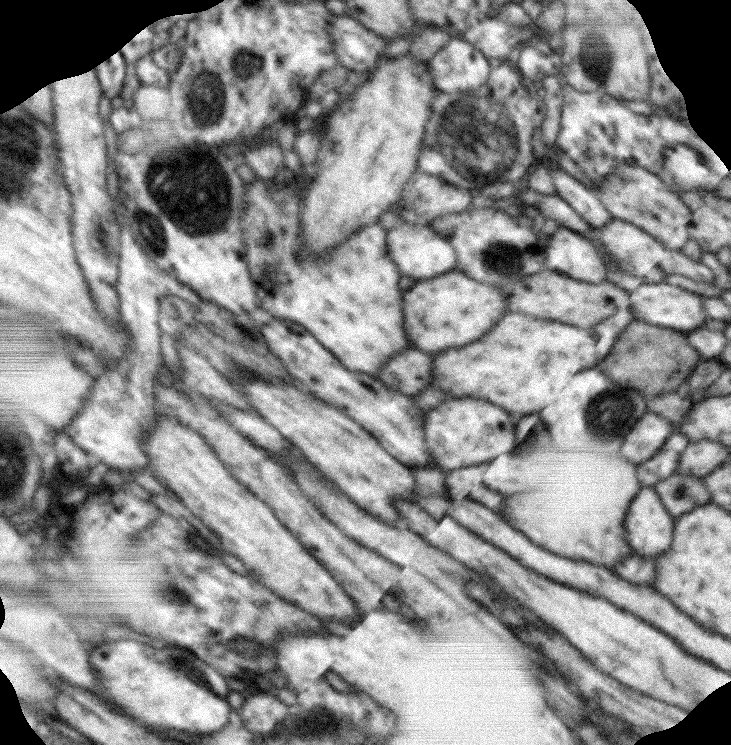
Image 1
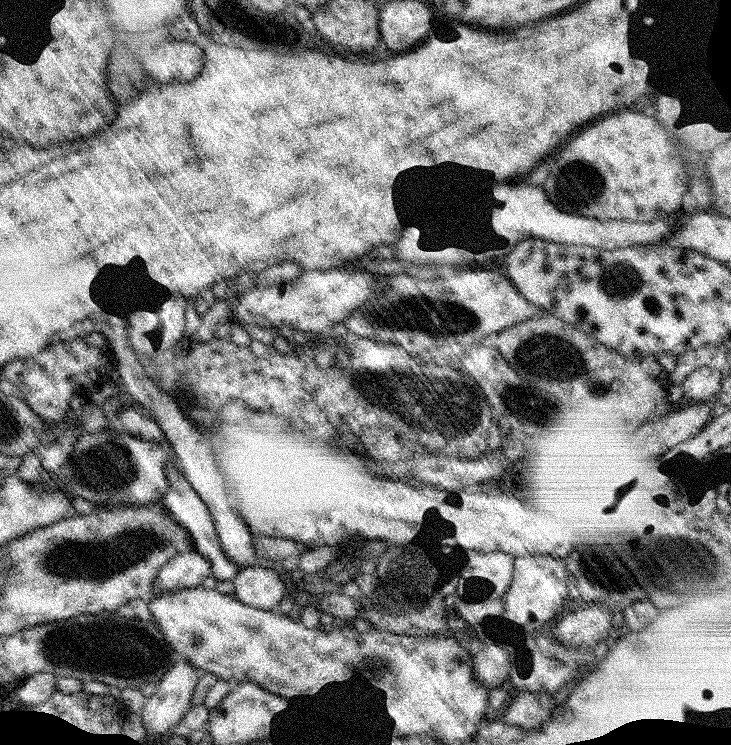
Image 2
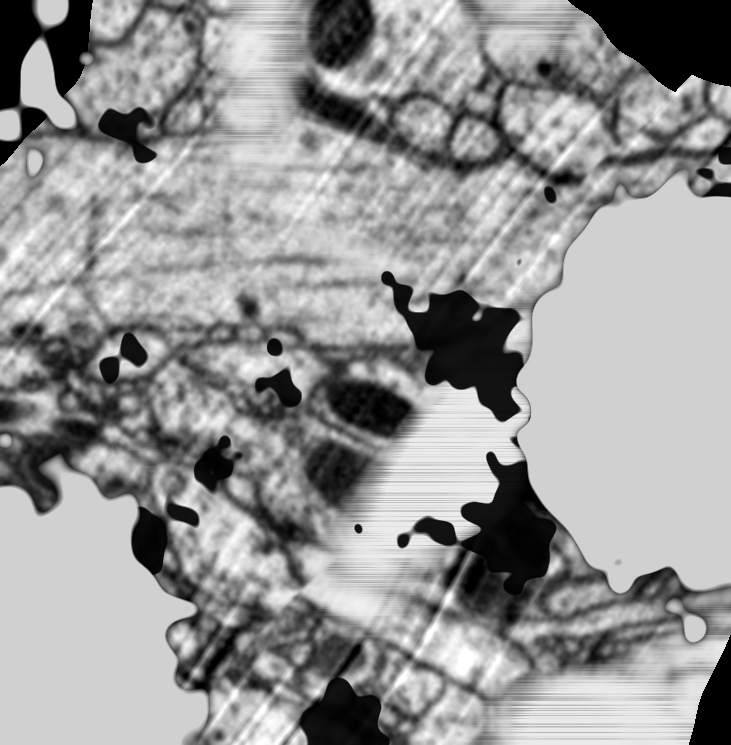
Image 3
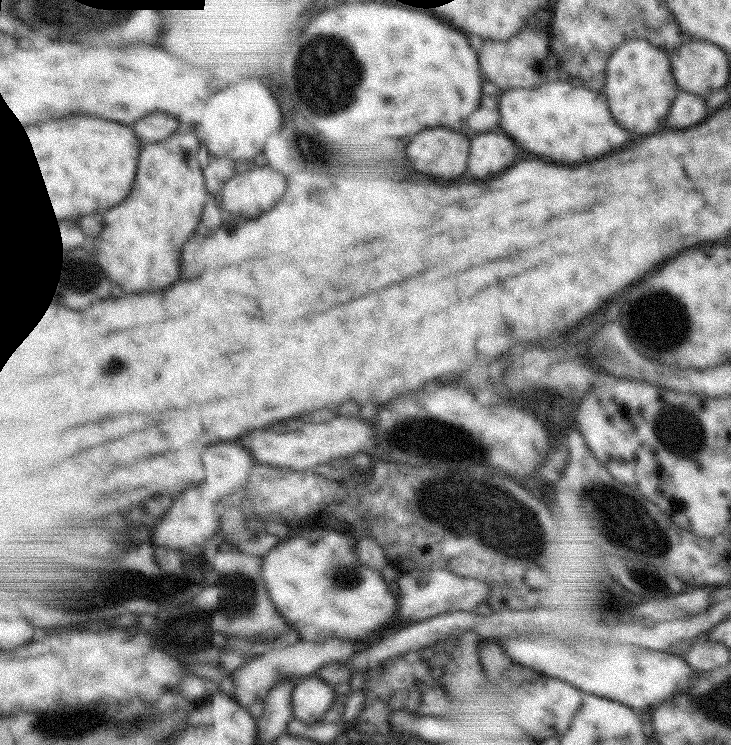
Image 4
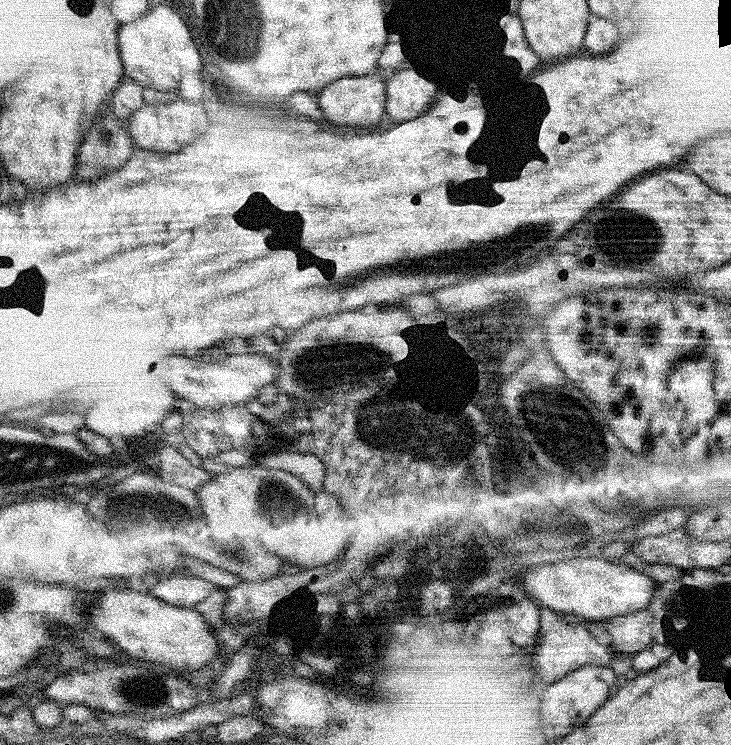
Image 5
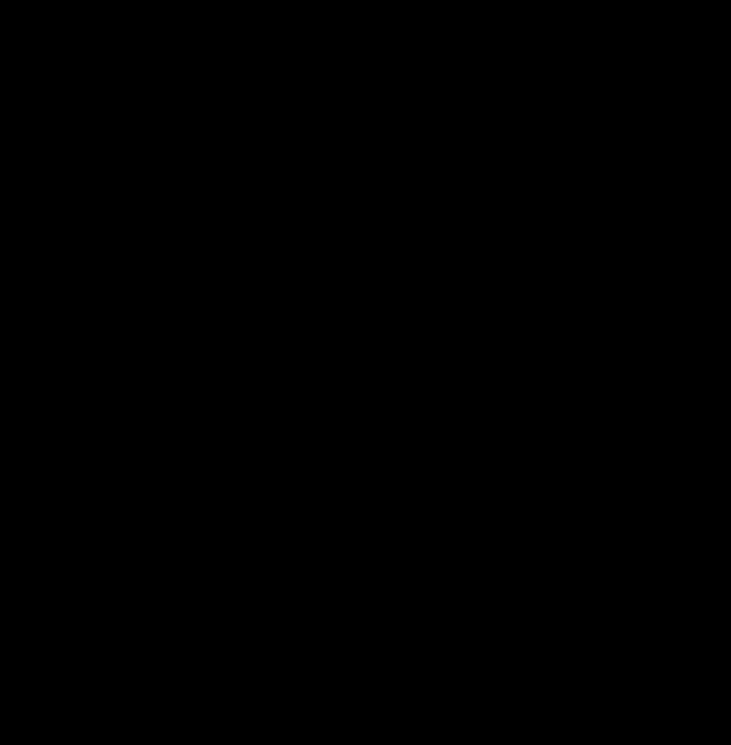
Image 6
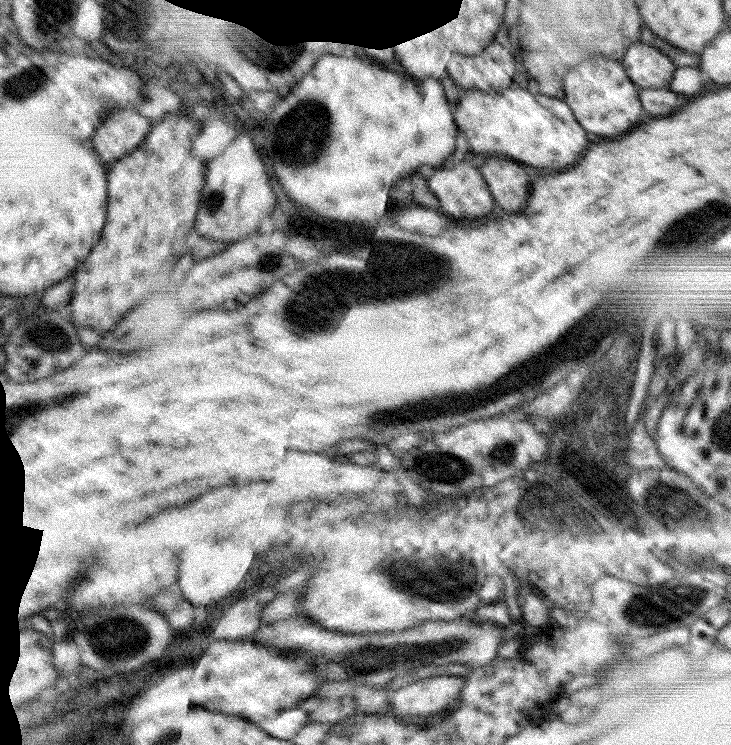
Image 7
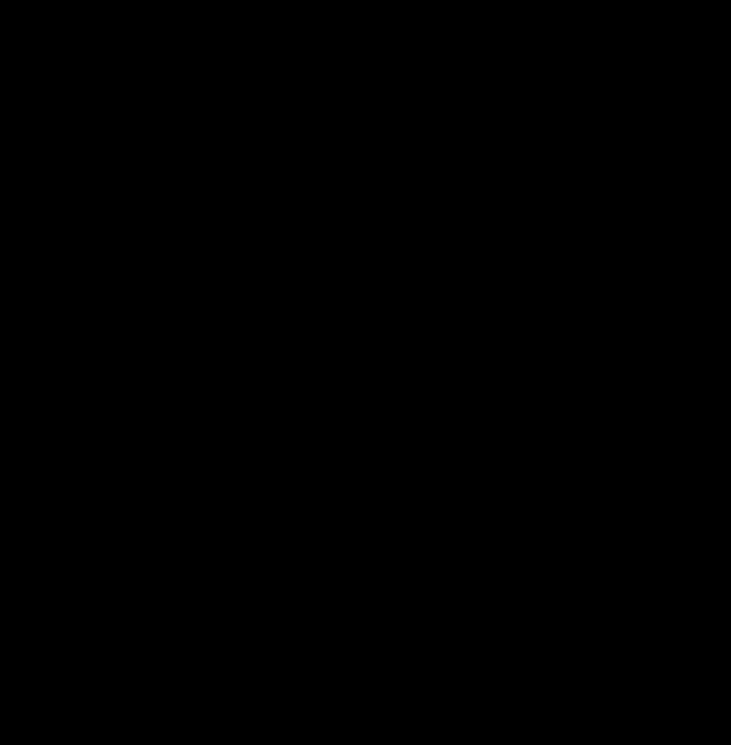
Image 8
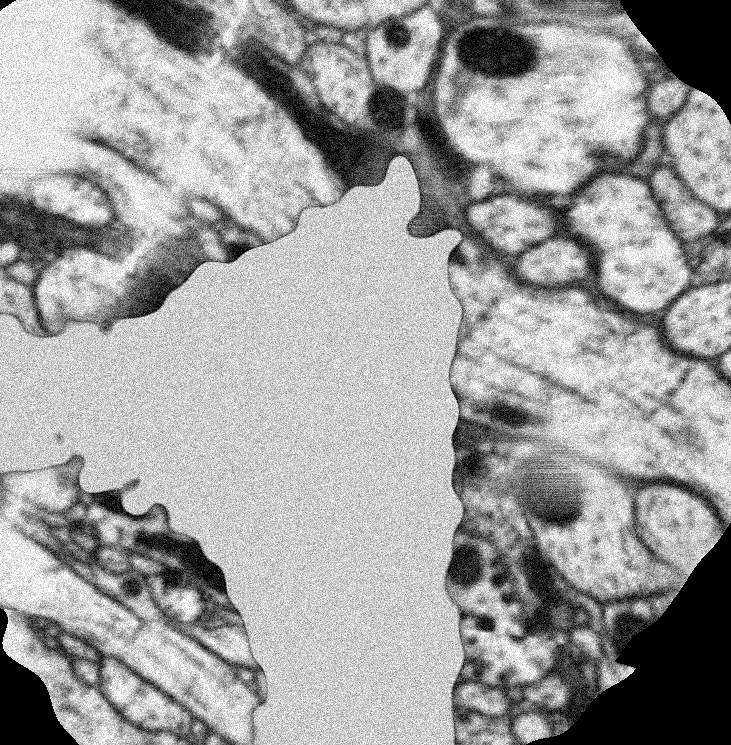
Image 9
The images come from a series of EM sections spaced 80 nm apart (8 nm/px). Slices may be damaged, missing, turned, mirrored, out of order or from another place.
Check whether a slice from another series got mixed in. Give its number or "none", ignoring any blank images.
1

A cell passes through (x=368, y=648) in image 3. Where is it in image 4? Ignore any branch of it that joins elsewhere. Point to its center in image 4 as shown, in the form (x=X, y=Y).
(x=461, y=678)

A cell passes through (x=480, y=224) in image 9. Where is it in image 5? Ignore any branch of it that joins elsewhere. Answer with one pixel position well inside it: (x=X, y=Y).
(x=355, y=102)

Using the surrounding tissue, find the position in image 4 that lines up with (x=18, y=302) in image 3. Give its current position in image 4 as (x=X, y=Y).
(x=93, y=469)

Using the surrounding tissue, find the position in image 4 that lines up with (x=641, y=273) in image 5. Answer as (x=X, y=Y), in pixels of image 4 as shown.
(x=674, y=371)

